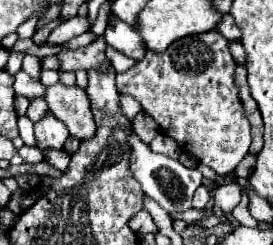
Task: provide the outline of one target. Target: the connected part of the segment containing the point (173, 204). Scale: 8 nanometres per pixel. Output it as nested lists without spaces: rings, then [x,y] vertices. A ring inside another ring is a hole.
[[[130,130],[130,134],[128,134],[128,144],[130,144],[130,172],[140,182],[144,194],[150,196],[152,200],[156,200],[168,212],[190,210],[192,208],[192,196],[194,196],[196,188],[202,184],[200,170],[186,168],[178,160],[172,160],[164,154],[152,152],[152,148],[148,144],[144,144],[136,136],[134,130]]]

